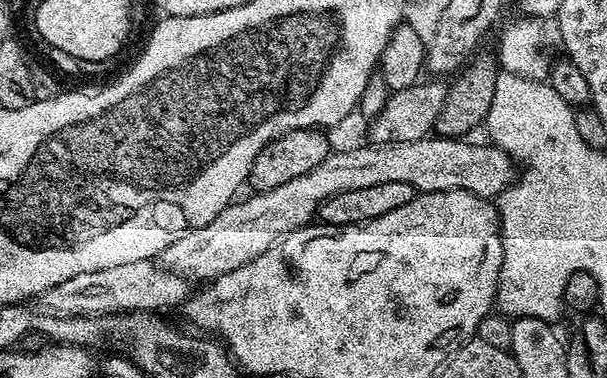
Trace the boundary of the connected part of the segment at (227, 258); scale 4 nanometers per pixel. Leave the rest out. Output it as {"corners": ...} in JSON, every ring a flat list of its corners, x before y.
{"corners":[[427,136,411,142,380,142,354,146,351,150,335,149,326,155,323,162,316,164,312,172,304,172,304,176,288,180,288,184,282,184,280,188,251,193,251,198,246,198,243,202,235,200,225,206,220,216,212,220,212,224,204,224,204,228,192,228,186,234,181,234,175,242,164,247,160,255,160,265,176,276,205,284,256,260,256,256,268,252,268,248,272,248,301,226,311,225,323,204,332,196,340,192,353,192,355,188,372,188,372,184,412,184,414,191,424,194,467,190,477,198,497,199,498,195,505,194,514,185,516,163,511,155,505,154,496,144,477,146,470,141,474,140]]}

